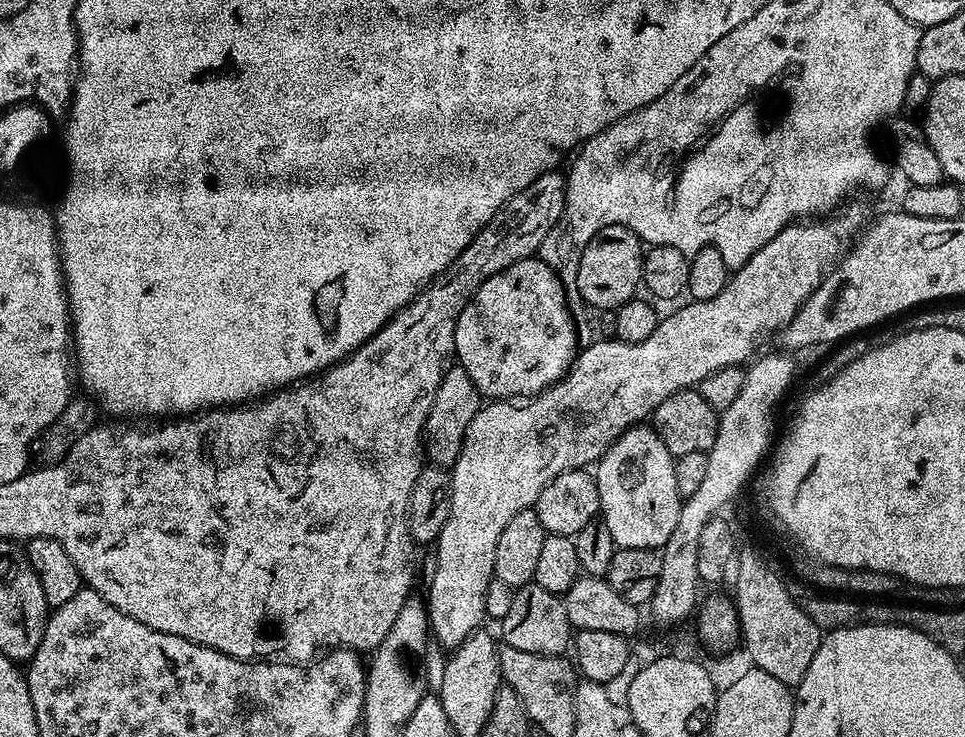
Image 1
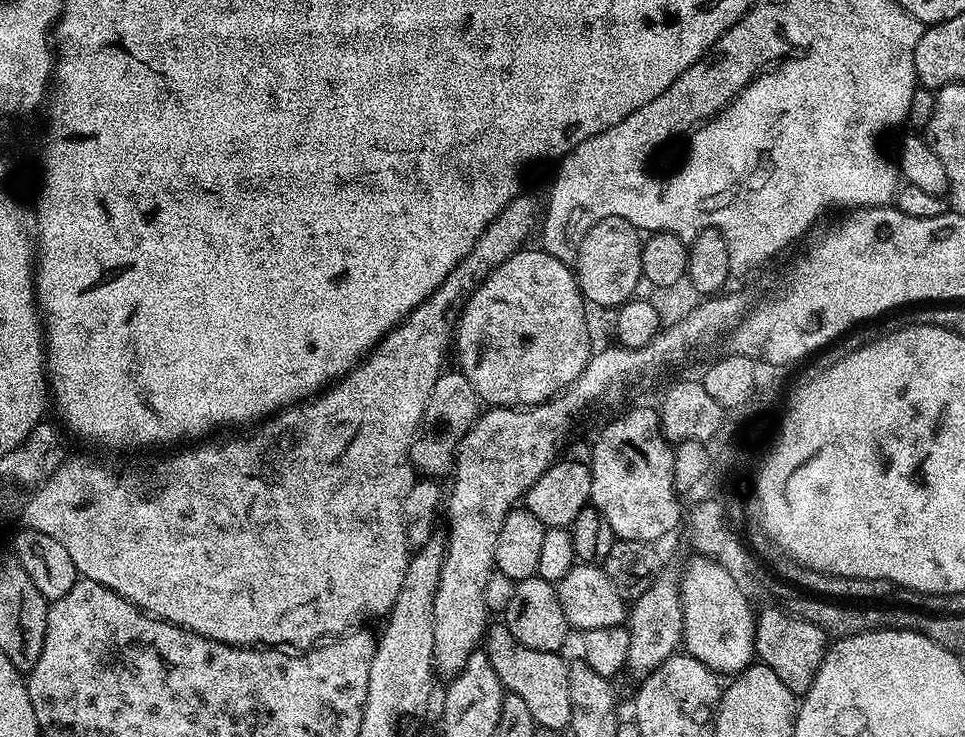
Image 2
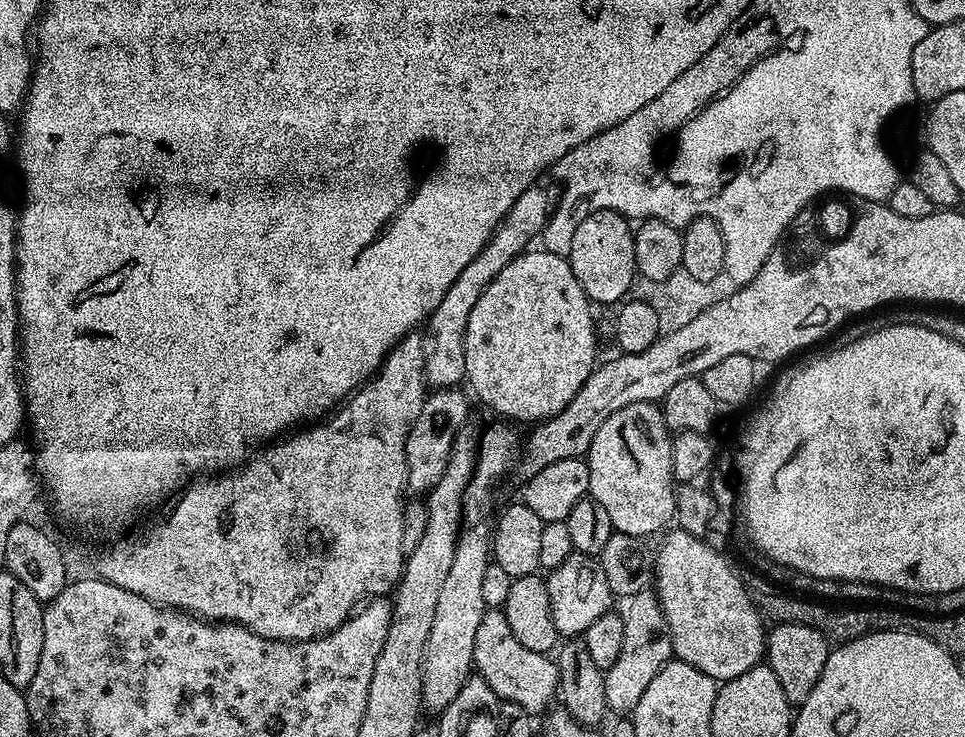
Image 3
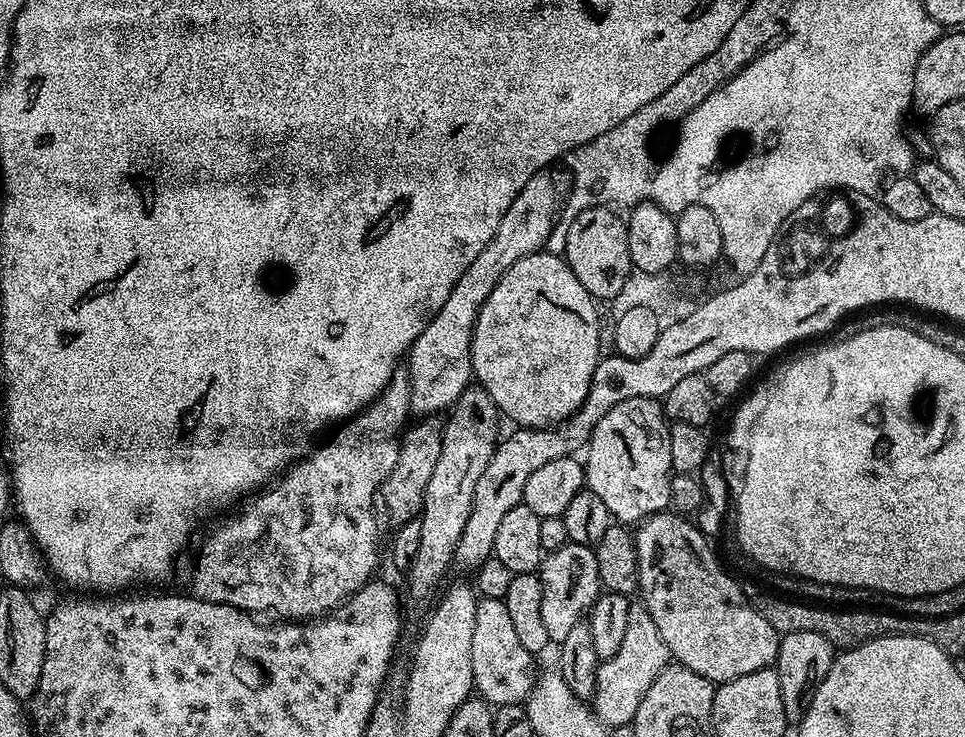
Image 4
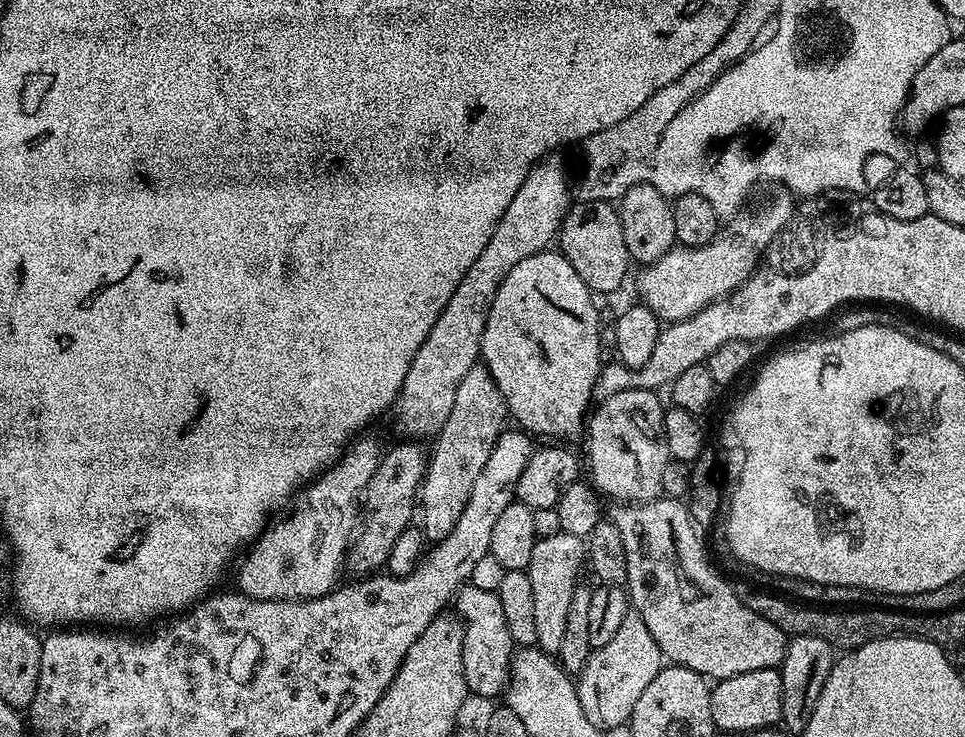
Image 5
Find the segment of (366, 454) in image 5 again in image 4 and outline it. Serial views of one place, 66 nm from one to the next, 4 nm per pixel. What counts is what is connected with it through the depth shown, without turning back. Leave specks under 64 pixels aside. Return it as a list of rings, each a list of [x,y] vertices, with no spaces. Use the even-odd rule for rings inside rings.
[[[397,374],[393,376],[391,384],[381,392],[376,400],[372,401],[368,407],[361,408],[351,420],[344,421],[343,424],[335,429],[336,440],[330,441],[325,448],[318,449],[319,447],[317,447],[315,451],[305,456],[303,460],[296,461],[275,483],[265,487],[262,494],[253,495],[247,501],[249,504],[237,514],[236,521],[229,528],[218,529],[209,538],[208,544],[201,546],[200,557],[196,560],[196,569],[192,572],[191,595],[201,600],[209,600],[215,604],[229,604],[249,614],[265,612],[266,615],[276,616],[272,618],[279,618],[284,622],[307,622],[339,608],[349,596],[353,596],[359,588],[377,575],[376,567],[380,564],[380,528],[376,525],[375,514],[372,513],[372,499],[375,496],[377,499],[378,489],[390,474],[390,470],[394,470],[394,462],[398,462],[402,429],[409,423],[408,416],[410,417],[411,409],[410,386],[408,385],[407,375]]]

